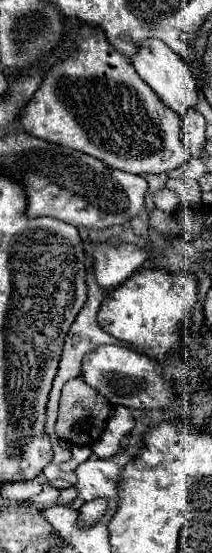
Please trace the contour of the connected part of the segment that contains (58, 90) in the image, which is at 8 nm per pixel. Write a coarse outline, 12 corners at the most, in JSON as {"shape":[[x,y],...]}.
{"shape":[[104,33],[26,105],[26,133],[126,173],[190,155],[182,119]]}

